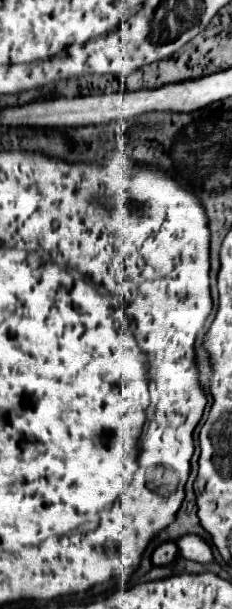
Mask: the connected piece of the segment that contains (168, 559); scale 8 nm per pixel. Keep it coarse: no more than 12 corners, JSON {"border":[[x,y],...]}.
{"border":[[168,541],[154,551],[154,565],[168,565],[178,555],[176,543]]}

